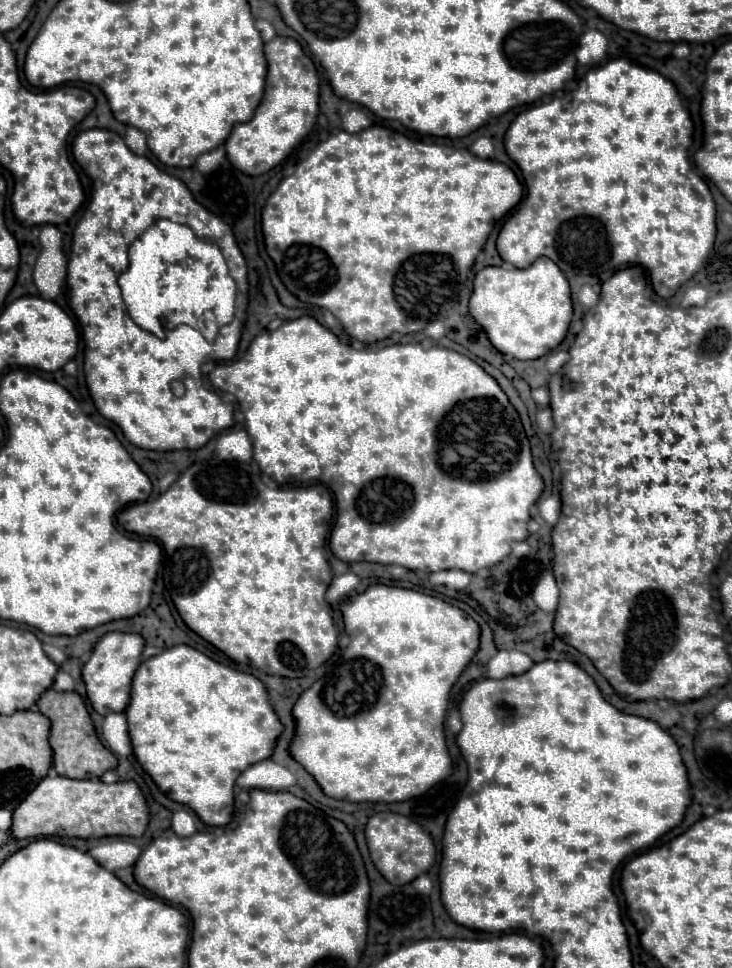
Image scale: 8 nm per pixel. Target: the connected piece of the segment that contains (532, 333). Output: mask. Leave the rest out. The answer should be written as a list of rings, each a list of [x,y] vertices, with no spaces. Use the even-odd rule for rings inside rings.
[[[538,258],[524,270],[486,266],[474,276],[468,310],[496,350],[516,360],[534,360],[554,350],[568,332],[572,320],[570,286],[562,270],[550,262],[550,258]]]

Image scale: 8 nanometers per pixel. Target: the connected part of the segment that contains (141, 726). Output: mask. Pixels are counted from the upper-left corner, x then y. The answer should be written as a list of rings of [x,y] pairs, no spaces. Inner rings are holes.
[[[186,644],[172,646],[138,666],[132,678],[130,704],[124,714],[134,756],[144,772],[150,774],[164,794],[174,802],[190,806],[208,826],[224,826],[230,822],[234,806],[232,786],[236,776],[248,766],[268,758],[272,754],[274,740],[282,730],[282,724],[268,702],[266,688],[258,678],[218,664]]]

